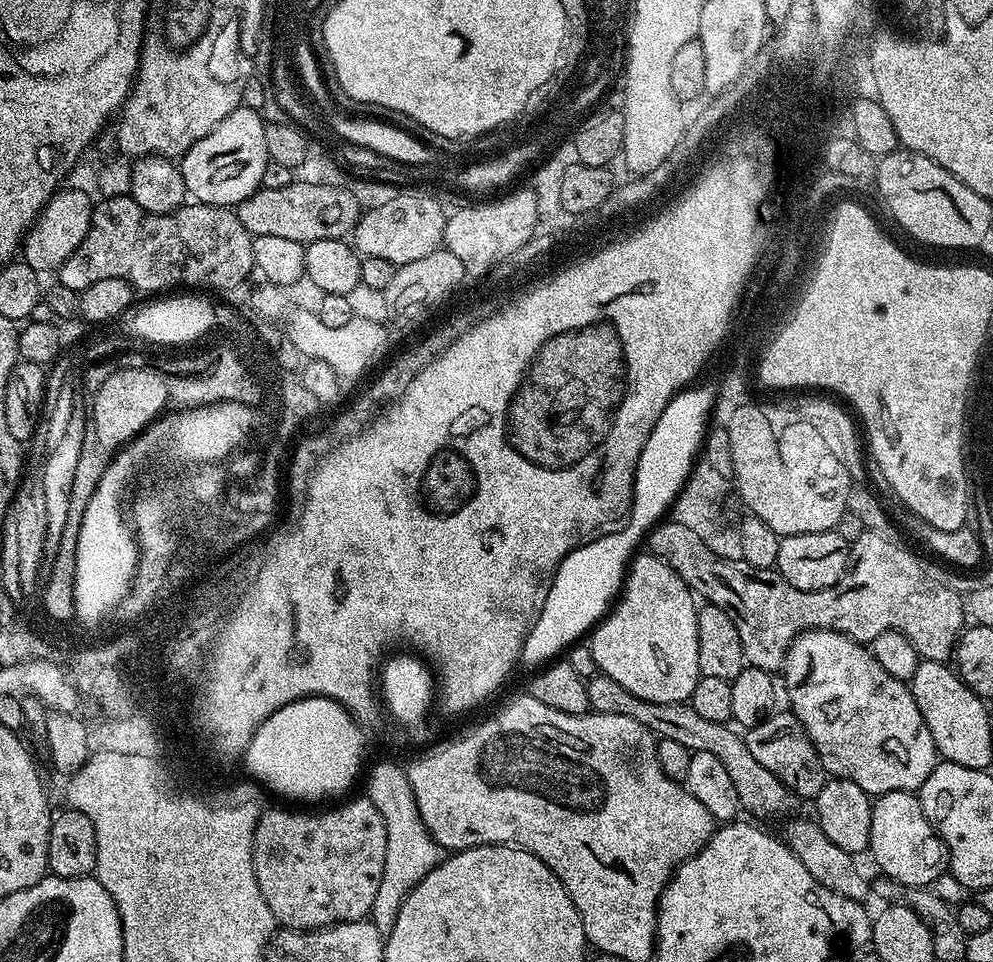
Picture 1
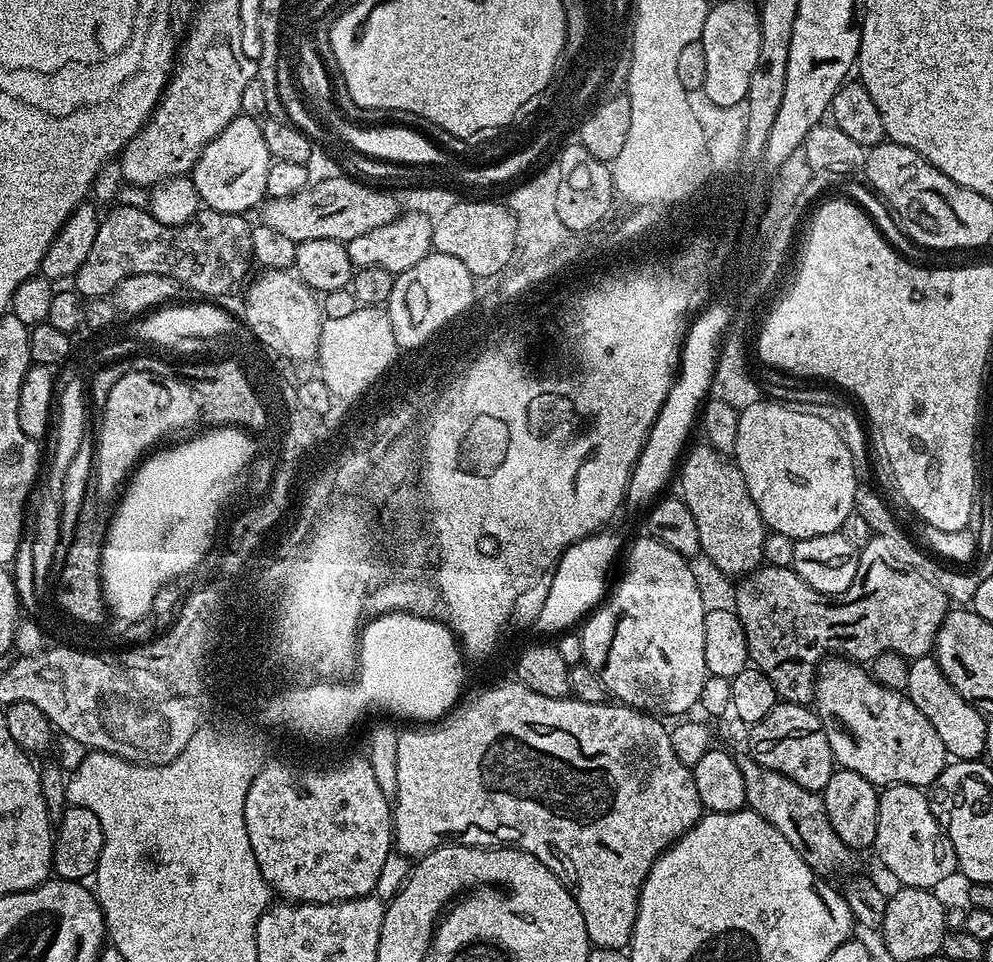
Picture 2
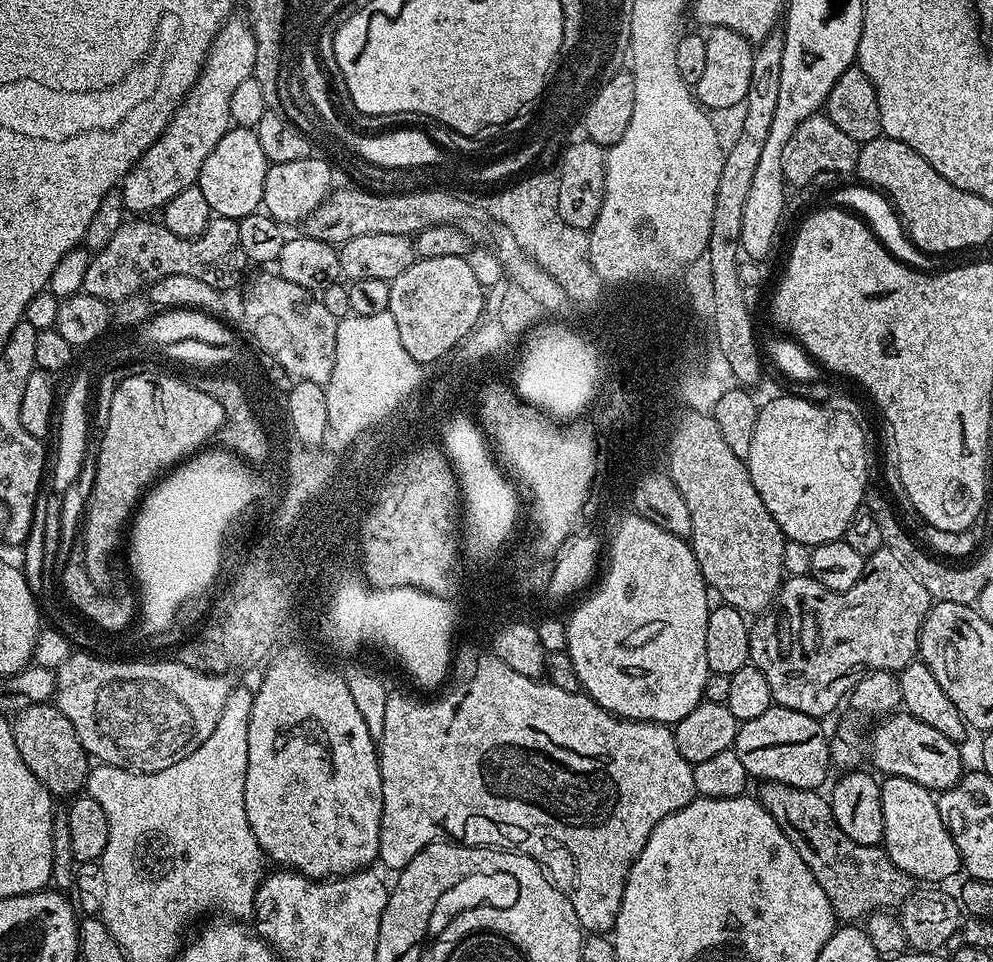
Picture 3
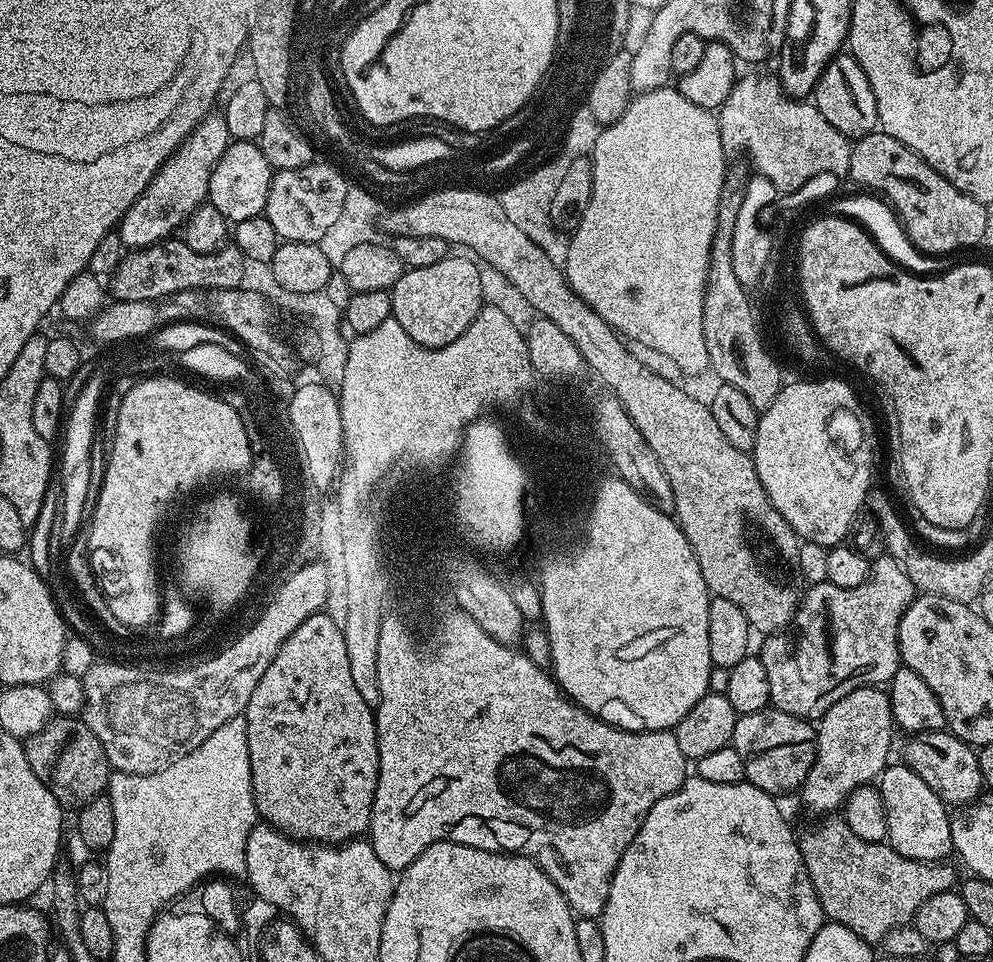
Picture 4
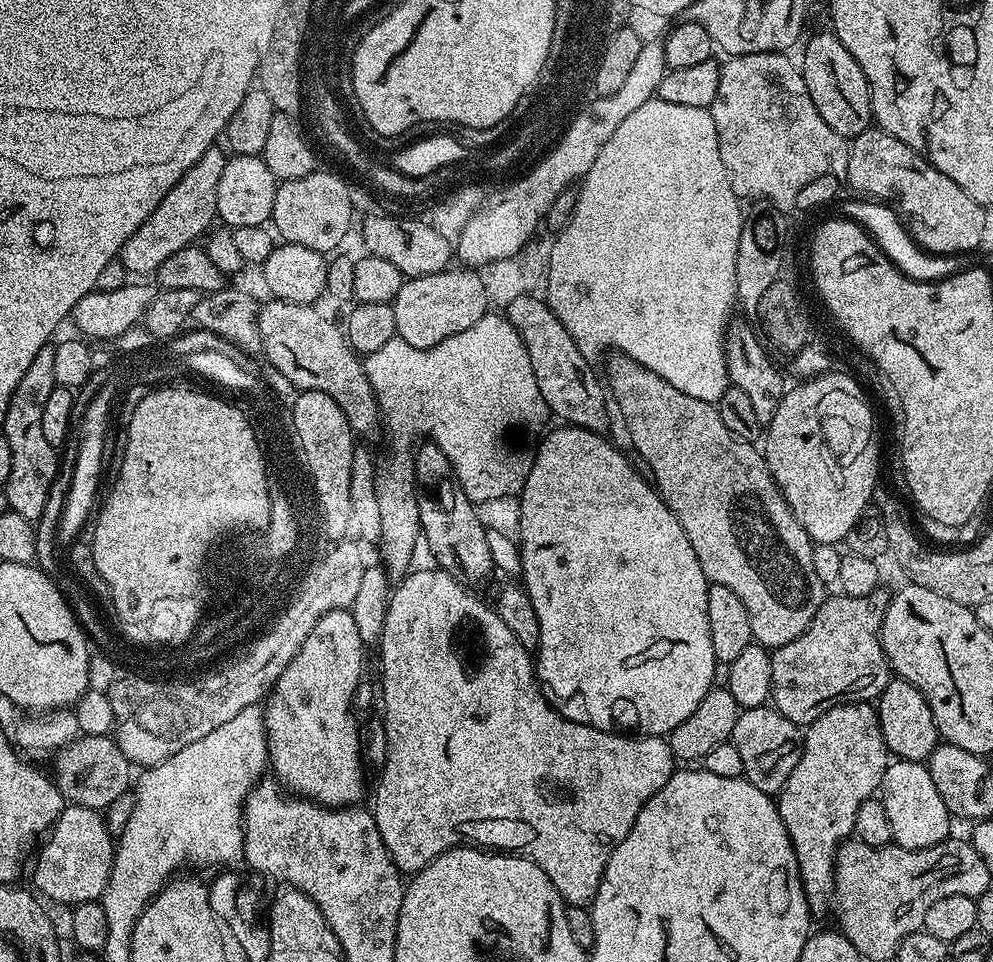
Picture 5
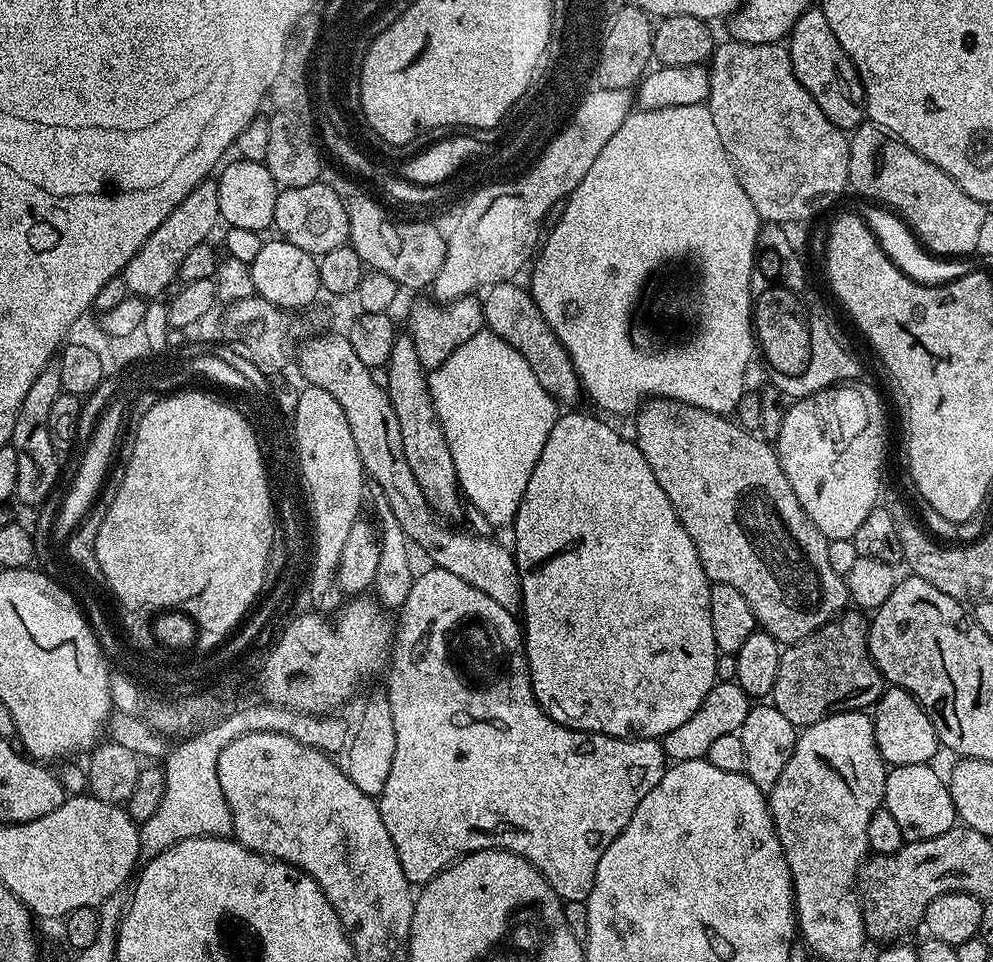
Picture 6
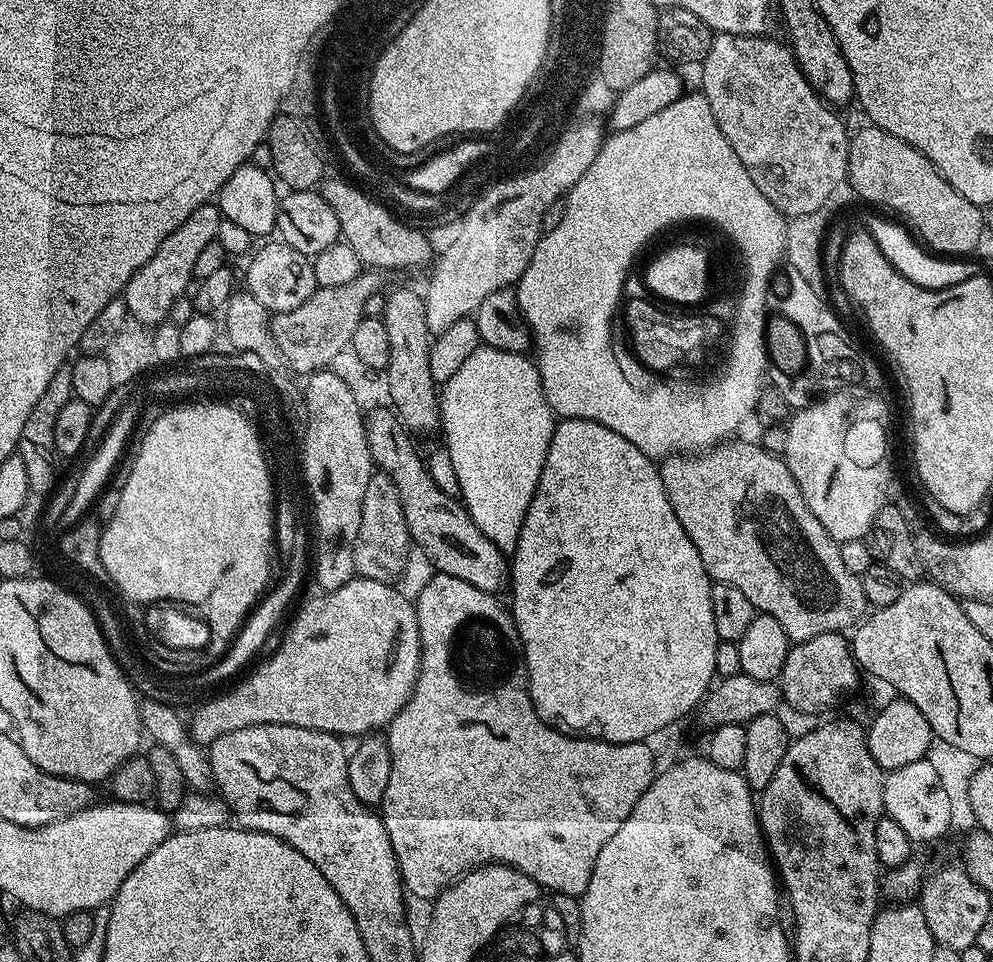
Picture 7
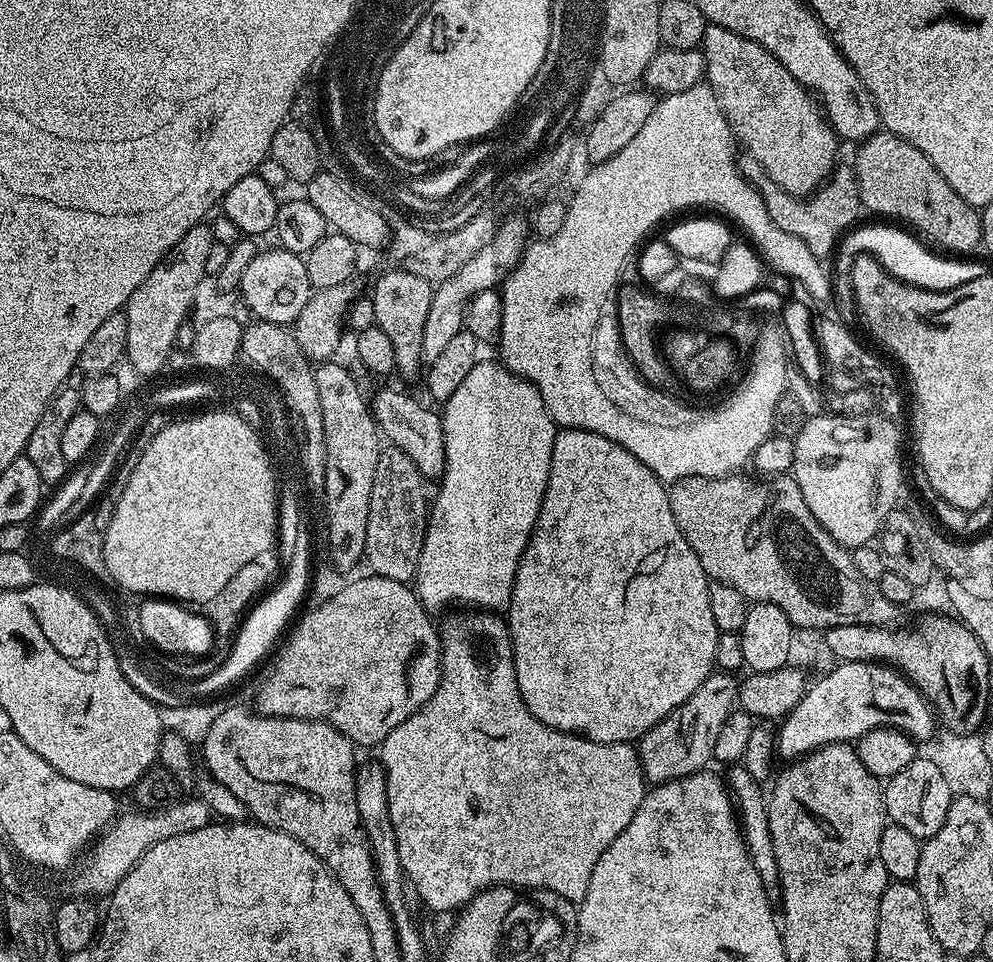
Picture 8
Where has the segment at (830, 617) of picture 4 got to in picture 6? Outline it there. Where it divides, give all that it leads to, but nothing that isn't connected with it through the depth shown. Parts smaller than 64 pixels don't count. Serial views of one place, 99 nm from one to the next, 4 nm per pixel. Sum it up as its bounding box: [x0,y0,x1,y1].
[770,614,886,729]

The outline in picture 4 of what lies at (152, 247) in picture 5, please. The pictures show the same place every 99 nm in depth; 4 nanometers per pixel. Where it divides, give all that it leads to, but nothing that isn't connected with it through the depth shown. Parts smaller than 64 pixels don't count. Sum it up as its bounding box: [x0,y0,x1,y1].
[118,114,230,250]

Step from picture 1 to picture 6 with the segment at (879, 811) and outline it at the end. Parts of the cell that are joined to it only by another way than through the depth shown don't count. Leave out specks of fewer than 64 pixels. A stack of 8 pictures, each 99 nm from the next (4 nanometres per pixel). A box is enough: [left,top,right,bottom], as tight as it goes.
[882,764,958,841]

